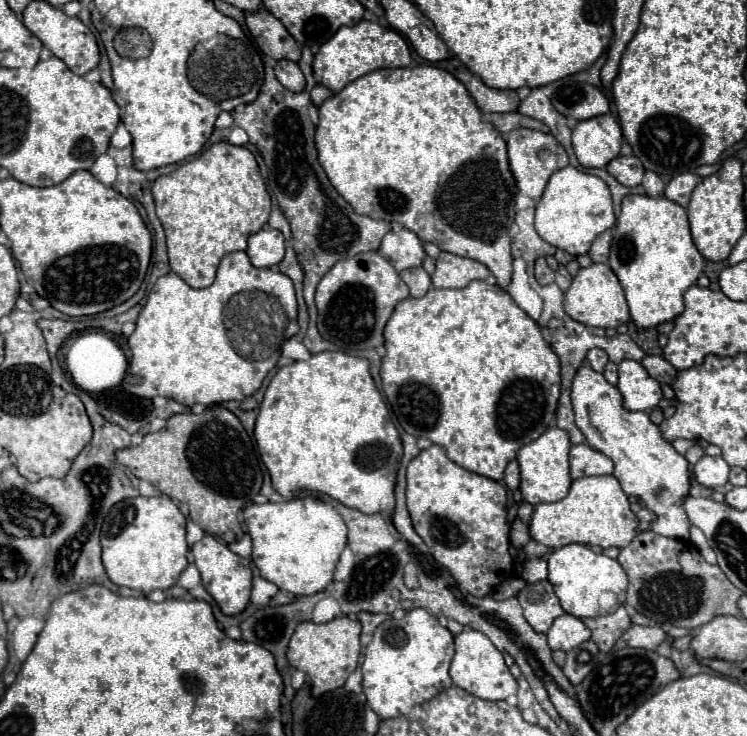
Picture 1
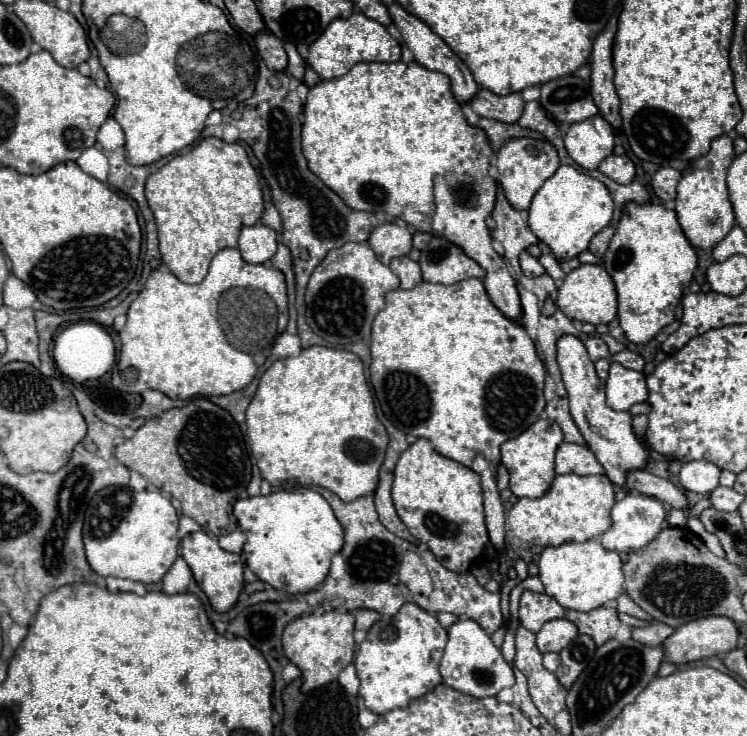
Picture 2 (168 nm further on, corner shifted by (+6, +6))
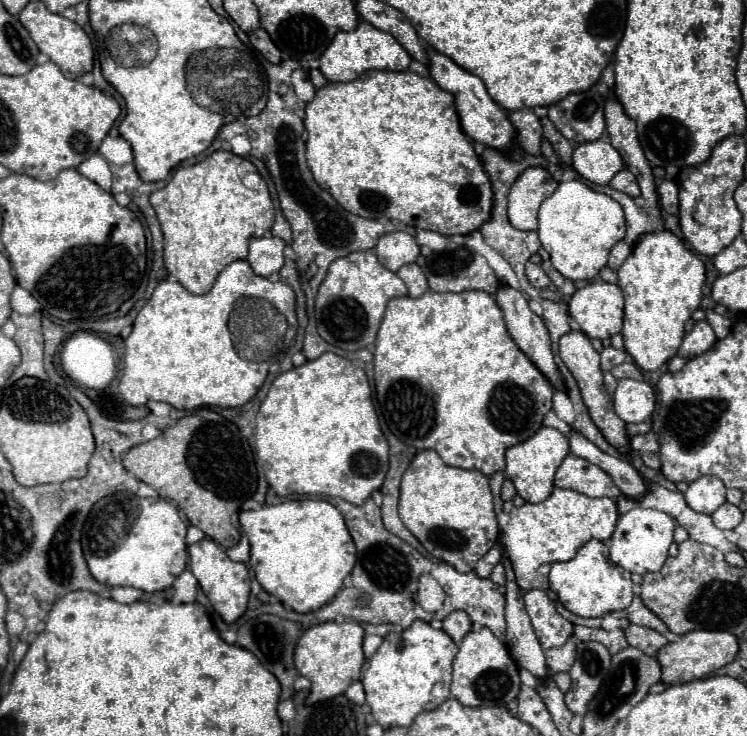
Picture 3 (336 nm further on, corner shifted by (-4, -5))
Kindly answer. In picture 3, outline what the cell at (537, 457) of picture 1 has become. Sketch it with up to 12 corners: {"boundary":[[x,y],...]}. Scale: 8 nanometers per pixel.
{"boundary":[[540,427],[506,451],[506,477],[528,503],[554,491],[568,437]]}

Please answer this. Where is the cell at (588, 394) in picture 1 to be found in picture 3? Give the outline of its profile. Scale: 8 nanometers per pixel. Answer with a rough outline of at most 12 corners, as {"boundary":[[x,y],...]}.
{"boundary":[[580,331],[560,339],[560,357],[596,427],[630,453],[626,423],[602,383],[600,355]]}

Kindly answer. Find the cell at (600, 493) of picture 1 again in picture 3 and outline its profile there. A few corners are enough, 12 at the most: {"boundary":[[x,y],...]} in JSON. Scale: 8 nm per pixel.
{"boundary":[[554,489],[512,513],[516,575],[608,541],[618,505]]}

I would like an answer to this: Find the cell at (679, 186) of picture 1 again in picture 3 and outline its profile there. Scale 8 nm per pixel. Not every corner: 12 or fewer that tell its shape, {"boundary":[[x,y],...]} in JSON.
{"boundary":[[678,183],[658,185],[662,207],[678,215]]}

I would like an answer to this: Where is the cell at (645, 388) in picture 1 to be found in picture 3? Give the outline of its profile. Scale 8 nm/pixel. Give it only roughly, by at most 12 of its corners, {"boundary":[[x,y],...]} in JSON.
{"boundary":[[620,379],[614,411],[626,423],[642,423],[654,411],[654,389]]}

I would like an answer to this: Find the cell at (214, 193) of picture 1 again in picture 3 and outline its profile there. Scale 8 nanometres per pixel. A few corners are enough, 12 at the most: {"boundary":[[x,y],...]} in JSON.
{"boundary":[[232,151],[150,195],[164,265],[192,295],[275,221]]}

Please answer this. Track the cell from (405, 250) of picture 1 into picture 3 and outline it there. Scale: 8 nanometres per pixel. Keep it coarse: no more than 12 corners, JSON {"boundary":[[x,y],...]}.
{"boundary":[[410,233],[382,235],[374,253],[386,269],[416,261],[420,247]]}

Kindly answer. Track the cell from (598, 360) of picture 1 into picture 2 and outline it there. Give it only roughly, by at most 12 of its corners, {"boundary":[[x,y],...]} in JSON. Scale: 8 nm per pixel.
{"boundary":[[588,336],[584,344],[592,362],[610,356],[606,342]]}

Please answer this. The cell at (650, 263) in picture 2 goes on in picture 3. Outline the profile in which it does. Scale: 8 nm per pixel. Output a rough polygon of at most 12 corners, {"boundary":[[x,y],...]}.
{"boundary":[[672,231],[618,269],[624,345],[654,371],[700,307],[704,263]]}

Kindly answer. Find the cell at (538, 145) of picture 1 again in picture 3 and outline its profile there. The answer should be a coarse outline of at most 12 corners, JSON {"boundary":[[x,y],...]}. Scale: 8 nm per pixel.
{"boundary":[[528,167],[508,193],[516,229],[538,229],[538,207],[558,187],[544,167]]}

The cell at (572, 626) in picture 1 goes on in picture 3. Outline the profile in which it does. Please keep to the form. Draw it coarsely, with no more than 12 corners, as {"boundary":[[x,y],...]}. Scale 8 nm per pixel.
{"boundary":[[576,643],[546,651],[546,665],[554,673],[570,671]]}

